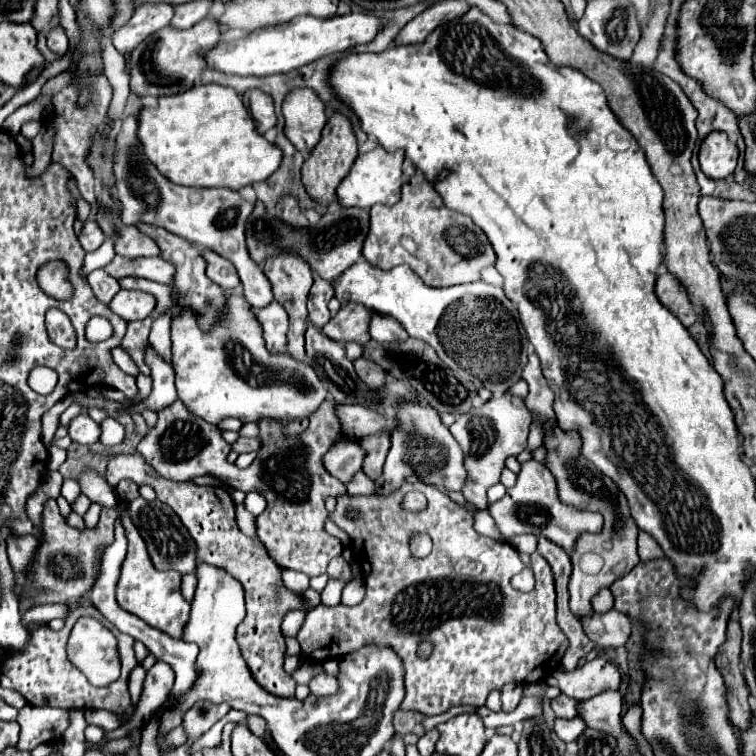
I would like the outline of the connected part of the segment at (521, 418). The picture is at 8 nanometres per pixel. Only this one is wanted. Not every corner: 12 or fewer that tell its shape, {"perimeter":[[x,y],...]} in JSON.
{"perimeter":[[509,393],[449,429],[465,453],[463,497],[487,509],[531,413]]}

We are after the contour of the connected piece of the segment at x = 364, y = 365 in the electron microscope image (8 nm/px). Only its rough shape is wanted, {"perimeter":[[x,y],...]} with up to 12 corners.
{"perimeter":[[353,361],[359,379],[367,389],[379,391],[387,373],[373,361]]}

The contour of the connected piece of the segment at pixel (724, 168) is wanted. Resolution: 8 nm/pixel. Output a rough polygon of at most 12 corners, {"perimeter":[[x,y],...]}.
{"perimeter":[[711,131],[699,149],[701,171],[713,181],[737,167],[737,145]]}

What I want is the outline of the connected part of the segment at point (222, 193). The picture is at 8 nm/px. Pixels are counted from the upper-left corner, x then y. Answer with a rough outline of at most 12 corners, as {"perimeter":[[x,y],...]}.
{"perimeter":[[137,115],[115,137],[125,223],[151,223],[235,265],[255,309],[271,283],[245,245],[253,203],[181,187],[147,161]]}

